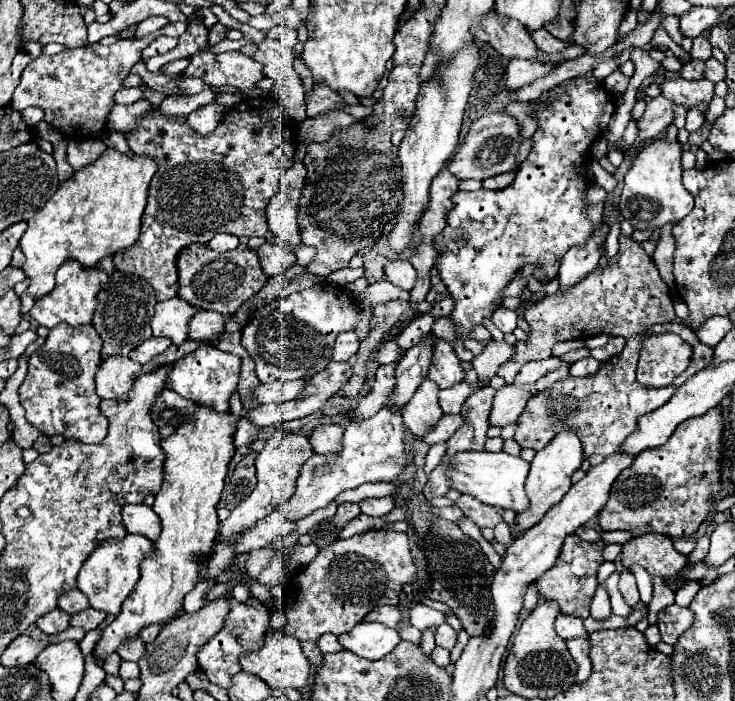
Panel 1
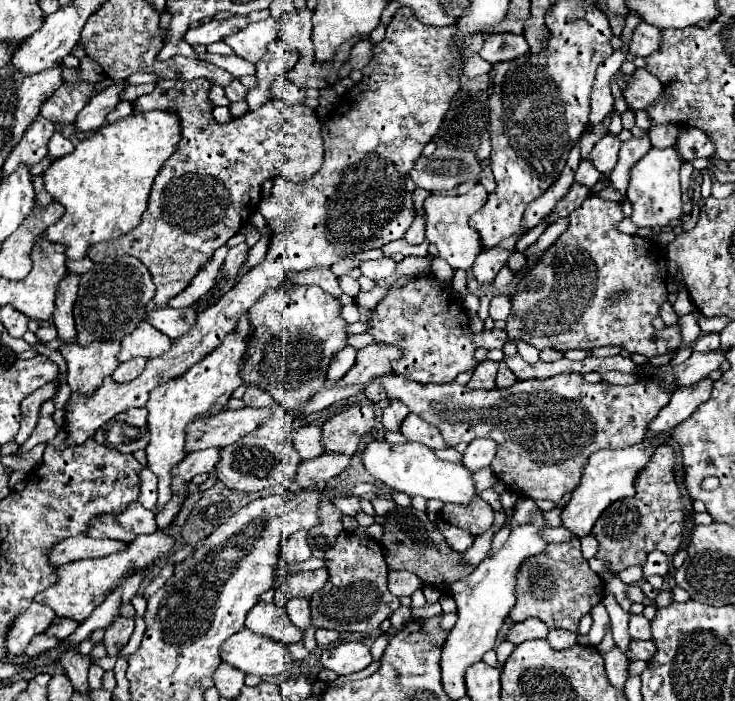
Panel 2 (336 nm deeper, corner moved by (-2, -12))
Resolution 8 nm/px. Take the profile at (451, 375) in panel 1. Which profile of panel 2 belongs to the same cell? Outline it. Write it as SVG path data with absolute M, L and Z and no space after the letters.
M371 344L359 350L357 364L349 370L349 376L345 380L339 380L339 384L359 384L369 382L373 376L381 374L393 374L391 364L403 356L403 350L393 344Z

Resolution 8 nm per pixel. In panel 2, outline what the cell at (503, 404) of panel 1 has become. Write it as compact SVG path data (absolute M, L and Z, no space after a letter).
M477 438L469 444L469 448L463 452L463 464L469 470L479 470L483 466L489 466L493 456L497 452L497 444L491 438Z

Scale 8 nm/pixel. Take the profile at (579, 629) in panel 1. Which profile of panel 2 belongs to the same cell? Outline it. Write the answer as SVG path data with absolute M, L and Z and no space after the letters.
M529 618L529 620L519 622L513 628L509 628L507 640L515 642L515 644L521 644L521 642L531 640L531 638L547 638L547 634L549 634L549 626L543 620Z

